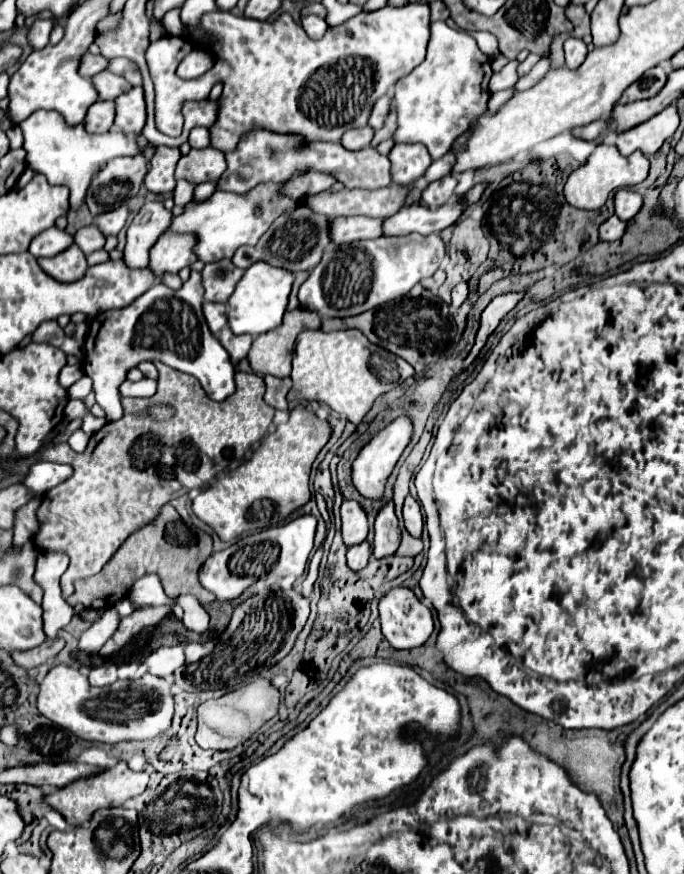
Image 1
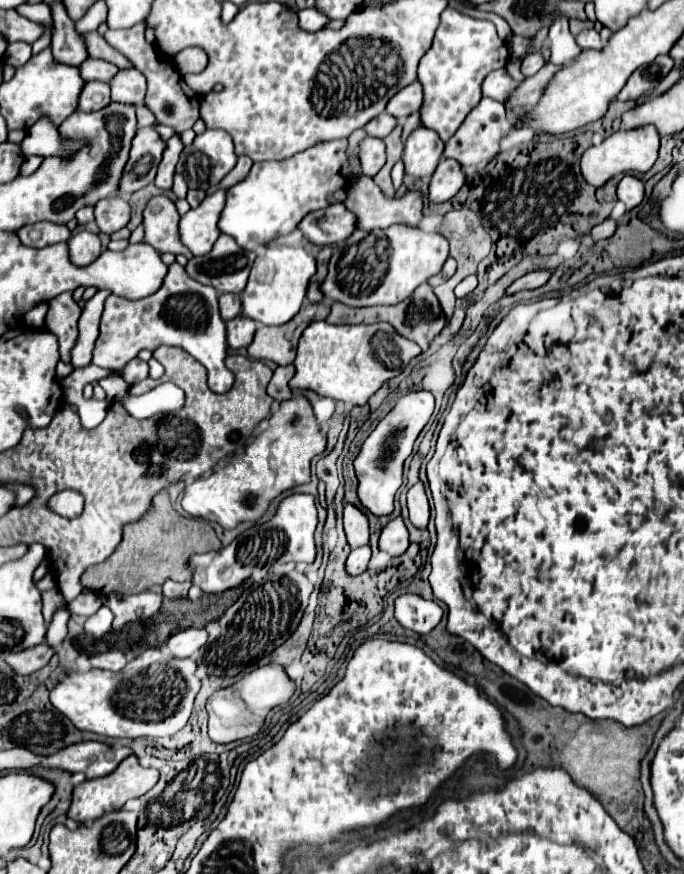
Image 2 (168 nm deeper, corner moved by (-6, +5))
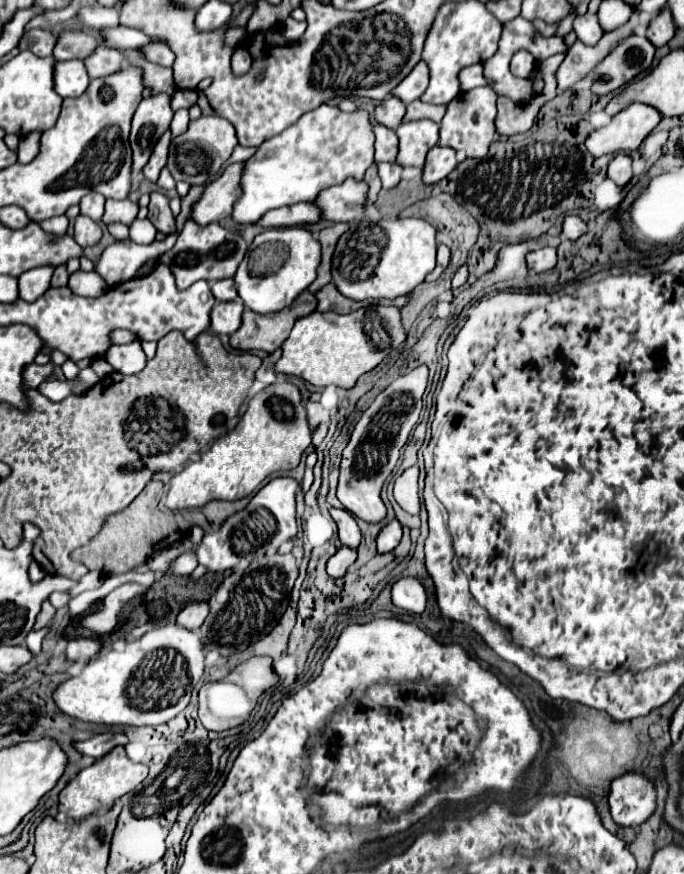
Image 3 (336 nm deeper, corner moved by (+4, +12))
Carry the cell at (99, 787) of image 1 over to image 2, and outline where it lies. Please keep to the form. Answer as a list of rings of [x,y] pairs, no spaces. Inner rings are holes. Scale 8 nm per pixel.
[[[129,755],[127,759],[123,759],[119,763],[119,767],[115,769],[115,773],[109,773],[107,777],[97,777],[97,779],[87,779],[83,783],[79,783],[73,789],[73,801],[71,801],[71,809],[67,813],[67,817],[83,823],[89,819],[99,819],[105,813],[117,811],[121,809],[129,799],[141,797],[145,795],[155,783],[159,781],[159,771],[157,769],[145,769],[137,763],[135,755]]]

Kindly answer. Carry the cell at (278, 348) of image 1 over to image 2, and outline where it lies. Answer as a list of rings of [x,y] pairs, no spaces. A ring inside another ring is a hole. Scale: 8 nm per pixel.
[[[327,301],[321,303],[303,303],[299,315],[295,315],[287,325],[281,327],[259,327],[247,353],[251,359],[265,359],[277,365],[289,365],[295,359],[297,341],[305,327],[313,321],[327,319],[331,305]]]

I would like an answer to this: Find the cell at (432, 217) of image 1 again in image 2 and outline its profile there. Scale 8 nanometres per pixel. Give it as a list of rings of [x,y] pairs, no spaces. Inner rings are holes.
[[[359,175],[349,191],[347,191],[347,199],[343,201],[343,205],[357,217],[357,229],[363,231],[373,231],[373,229],[387,229],[395,223],[405,223],[405,225],[417,225],[417,221],[421,219],[421,209],[423,209],[423,201],[421,201],[421,193],[419,191],[411,191],[401,199],[387,199],[383,197],[381,189],[373,183],[371,177],[367,175]]]

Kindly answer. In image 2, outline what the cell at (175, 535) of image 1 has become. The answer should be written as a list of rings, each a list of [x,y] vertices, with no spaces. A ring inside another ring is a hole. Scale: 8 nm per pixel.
[[[161,491],[153,497],[149,511],[139,521],[123,527],[123,539],[117,545],[115,553],[107,557],[107,561],[89,567],[83,573],[81,583],[83,587],[89,587],[99,595],[143,593],[153,585],[163,585],[167,577],[173,581],[189,581],[191,575],[187,571],[187,557],[191,553],[205,553],[217,549],[221,549],[221,541],[215,535],[213,527],[205,521],[181,517],[171,507],[167,491]]]

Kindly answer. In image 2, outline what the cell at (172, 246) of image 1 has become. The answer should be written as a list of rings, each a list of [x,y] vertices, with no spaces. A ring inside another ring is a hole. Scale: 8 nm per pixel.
[[[219,189],[213,195],[207,195],[197,209],[191,209],[181,217],[181,241],[191,249],[193,255],[207,255],[221,235],[217,223],[225,207],[225,195],[227,189]]]

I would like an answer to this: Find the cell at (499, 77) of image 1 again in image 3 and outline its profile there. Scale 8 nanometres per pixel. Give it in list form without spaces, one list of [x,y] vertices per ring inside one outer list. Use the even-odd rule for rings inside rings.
[[[473,64],[465,70],[461,70],[459,78],[461,78],[461,90],[471,90],[477,86],[489,86],[489,82],[485,82],[485,78],[483,78],[483,66],[481,64]]]

